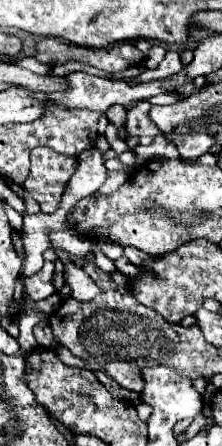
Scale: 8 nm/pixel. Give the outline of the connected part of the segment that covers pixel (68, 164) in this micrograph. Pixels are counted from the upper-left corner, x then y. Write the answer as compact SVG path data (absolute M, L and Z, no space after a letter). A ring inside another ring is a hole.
M36 146L30 160L30 176L26 178L24 186L40 204L40 210L52 214L60 208L62 192L66 190L70 176L76 172L78 160L72 156L62 156L46 146Z

